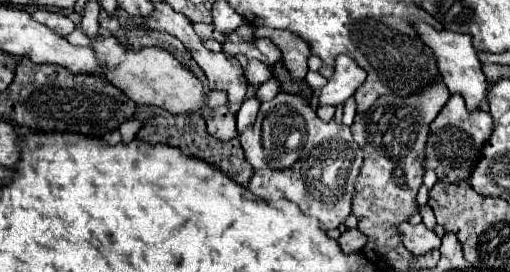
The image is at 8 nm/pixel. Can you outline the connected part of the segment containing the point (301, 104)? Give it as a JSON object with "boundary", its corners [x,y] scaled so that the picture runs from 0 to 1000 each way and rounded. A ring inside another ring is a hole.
{"boundary":[[[549,338],[541,360],[514,375],[502,449],[471,493],[471,529],[482,559],[498,640],[486,699],[522,743],[561,728],[588,757],[588,772],[627,816],[631,846],[663,838],[686,787],[694,662],[710,610],[710,551],[694,522],[686,471],[659,441],[631,449],[592,353]],[[584,478],[592,522],[580,551],[584,581],[573,596],[569,551],[557,544],[561,507]]]}

